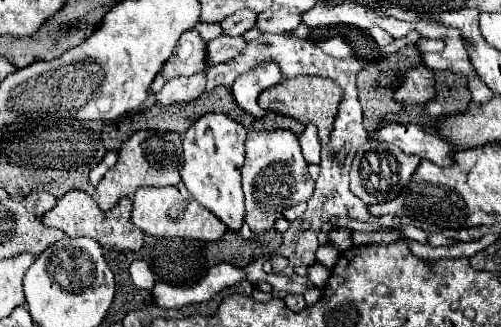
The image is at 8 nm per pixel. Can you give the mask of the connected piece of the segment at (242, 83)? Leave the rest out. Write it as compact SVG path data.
M266 62L264 66L258 66L234 80L232 84L234 100L244 112L252 114L254 120L260 122L264 116L264 110L258 108L258 96L264 88L270 88L272 84L278 84L280 80L282 80L280 68L274 62Z

